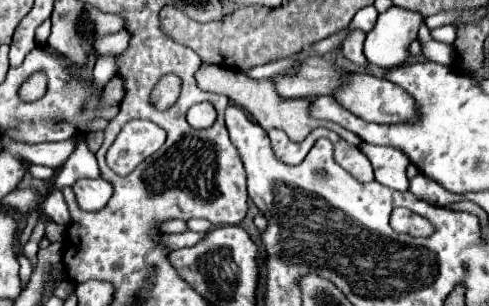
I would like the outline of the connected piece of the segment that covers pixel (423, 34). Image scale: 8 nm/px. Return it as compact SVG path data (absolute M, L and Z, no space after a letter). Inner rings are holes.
M422 22L422 28L418 32L418 42L422 46L422 56L430 62L438 62L438 64L444 64L444 66L452 66L454 64L454 46L452 44L442 44L442 42L436 42L432 36L430 36L430 30L426 26L425 22Z

